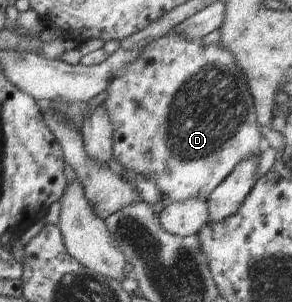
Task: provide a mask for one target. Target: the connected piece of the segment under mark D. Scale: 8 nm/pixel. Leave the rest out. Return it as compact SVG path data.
M168 34L162 38L158 38L144 47L141 56L130 64L123 75L116 77L109 85L108 96L103 106L109 113L111 124L113 125L113 157L123 165L124 169L132 170L147 177L154 182L156 187L161 191L163 197L169 197L172 202L181 202L190 198L202 198L207 200L208 196L214 189L218 187L230 175L238 162L246 158L259 157L261 127L257 122L257 111L250 93L244 72L238 67L232 53L226 48L210 43L208 46L201 42L201 39L189 42L184 36L179 34Z

